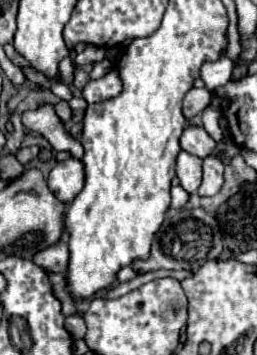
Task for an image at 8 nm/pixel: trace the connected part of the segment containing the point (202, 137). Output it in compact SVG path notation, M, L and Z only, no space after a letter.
M188 126L182 132L180 146L182 146L182 150L186 150L198 158L206 158L216 148L216 142L212 140L212 136L202 126Z

